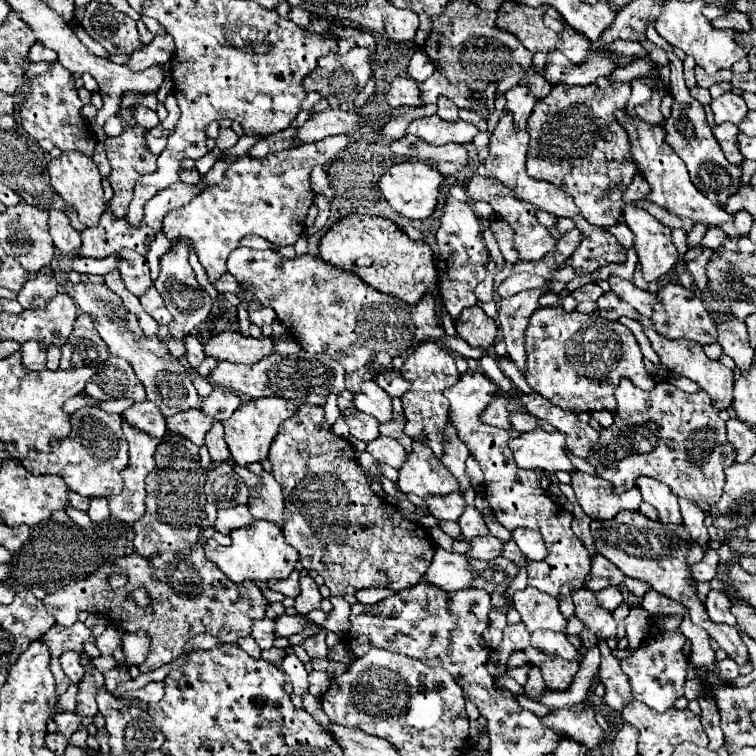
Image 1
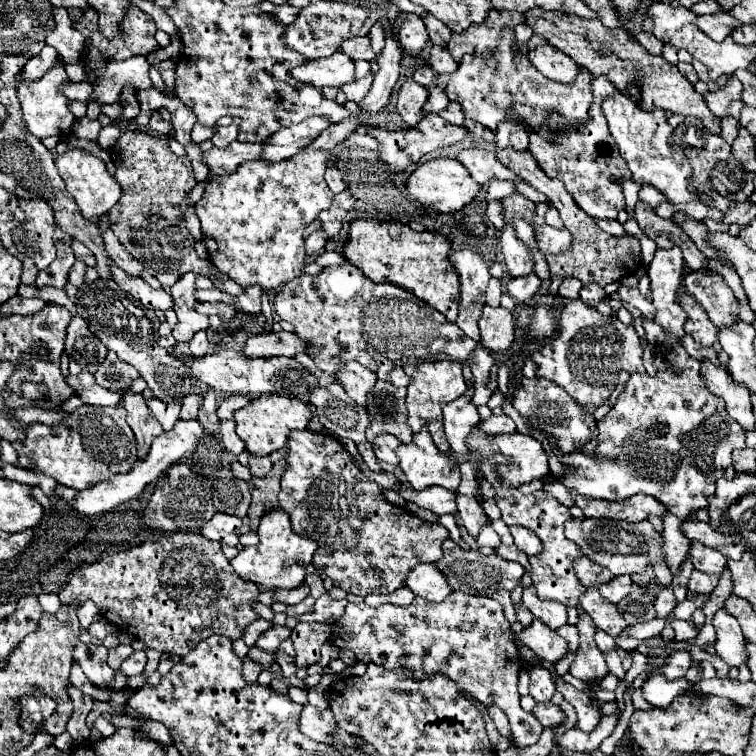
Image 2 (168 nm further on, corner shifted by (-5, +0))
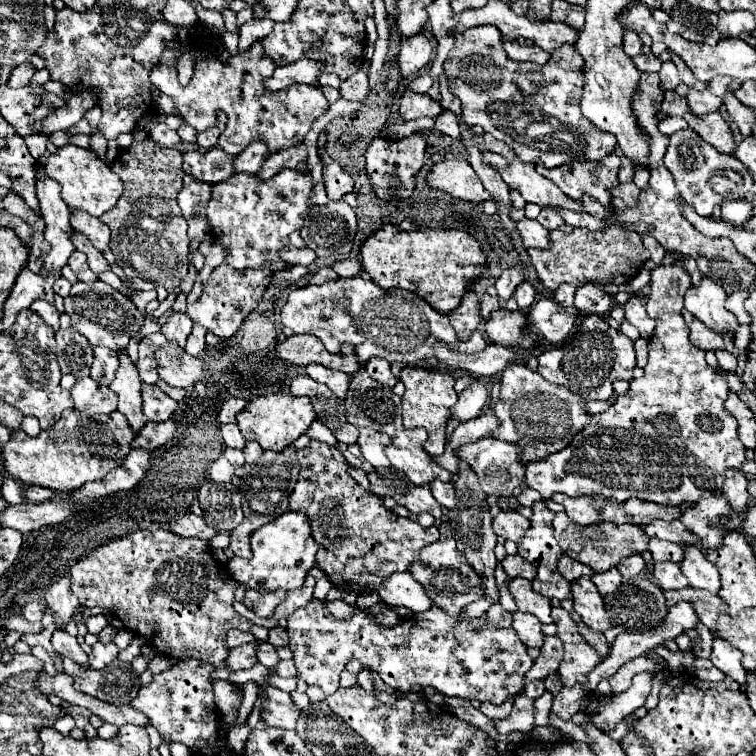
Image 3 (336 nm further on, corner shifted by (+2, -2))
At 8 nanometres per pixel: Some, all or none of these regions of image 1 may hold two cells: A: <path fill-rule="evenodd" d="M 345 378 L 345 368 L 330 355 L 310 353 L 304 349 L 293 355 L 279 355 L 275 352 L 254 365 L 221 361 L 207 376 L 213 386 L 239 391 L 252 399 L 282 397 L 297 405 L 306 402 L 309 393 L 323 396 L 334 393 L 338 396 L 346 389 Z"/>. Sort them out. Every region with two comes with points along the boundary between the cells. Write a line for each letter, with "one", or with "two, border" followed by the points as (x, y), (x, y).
A: one

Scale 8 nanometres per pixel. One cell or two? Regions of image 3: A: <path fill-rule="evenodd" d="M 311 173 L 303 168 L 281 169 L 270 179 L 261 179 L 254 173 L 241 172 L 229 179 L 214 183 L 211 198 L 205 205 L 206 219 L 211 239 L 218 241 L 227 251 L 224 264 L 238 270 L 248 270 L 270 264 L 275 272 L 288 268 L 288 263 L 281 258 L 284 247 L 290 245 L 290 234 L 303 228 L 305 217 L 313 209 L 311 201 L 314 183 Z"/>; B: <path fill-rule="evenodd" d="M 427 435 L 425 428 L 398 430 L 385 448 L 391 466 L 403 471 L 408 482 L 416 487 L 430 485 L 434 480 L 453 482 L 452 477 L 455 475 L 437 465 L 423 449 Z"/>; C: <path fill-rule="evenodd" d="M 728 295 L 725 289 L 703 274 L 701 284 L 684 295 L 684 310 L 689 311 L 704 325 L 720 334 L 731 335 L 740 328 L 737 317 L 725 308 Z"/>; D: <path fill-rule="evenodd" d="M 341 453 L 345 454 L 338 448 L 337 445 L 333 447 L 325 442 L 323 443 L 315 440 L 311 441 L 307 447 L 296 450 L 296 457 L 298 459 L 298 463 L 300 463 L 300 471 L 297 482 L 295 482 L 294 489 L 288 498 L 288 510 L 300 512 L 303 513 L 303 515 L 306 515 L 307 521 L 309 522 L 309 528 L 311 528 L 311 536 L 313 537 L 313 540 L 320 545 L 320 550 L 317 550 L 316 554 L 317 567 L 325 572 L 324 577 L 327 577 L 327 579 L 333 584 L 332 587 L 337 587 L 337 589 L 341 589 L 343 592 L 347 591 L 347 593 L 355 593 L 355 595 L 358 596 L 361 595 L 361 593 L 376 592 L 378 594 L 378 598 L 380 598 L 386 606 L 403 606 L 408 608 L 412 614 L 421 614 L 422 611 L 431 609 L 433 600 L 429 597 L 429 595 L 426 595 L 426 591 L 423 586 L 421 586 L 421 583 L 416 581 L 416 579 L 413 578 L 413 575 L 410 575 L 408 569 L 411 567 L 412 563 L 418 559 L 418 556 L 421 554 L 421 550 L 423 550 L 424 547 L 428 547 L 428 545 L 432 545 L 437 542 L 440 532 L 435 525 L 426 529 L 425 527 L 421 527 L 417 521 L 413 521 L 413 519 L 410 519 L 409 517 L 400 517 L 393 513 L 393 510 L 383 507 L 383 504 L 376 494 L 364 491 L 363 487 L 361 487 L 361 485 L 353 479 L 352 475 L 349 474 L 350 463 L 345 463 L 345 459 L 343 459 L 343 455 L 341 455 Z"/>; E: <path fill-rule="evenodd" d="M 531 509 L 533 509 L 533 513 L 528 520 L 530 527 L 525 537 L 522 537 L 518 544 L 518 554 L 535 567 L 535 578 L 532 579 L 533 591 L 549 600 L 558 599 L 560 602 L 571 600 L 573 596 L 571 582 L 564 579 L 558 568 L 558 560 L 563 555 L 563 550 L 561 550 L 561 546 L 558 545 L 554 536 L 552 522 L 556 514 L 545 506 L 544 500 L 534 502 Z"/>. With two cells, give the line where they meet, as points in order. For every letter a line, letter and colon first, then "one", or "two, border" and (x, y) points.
A: one
B: one
C: one
D: two, border (407, 570), (392, 573), (376, 591)
E: one

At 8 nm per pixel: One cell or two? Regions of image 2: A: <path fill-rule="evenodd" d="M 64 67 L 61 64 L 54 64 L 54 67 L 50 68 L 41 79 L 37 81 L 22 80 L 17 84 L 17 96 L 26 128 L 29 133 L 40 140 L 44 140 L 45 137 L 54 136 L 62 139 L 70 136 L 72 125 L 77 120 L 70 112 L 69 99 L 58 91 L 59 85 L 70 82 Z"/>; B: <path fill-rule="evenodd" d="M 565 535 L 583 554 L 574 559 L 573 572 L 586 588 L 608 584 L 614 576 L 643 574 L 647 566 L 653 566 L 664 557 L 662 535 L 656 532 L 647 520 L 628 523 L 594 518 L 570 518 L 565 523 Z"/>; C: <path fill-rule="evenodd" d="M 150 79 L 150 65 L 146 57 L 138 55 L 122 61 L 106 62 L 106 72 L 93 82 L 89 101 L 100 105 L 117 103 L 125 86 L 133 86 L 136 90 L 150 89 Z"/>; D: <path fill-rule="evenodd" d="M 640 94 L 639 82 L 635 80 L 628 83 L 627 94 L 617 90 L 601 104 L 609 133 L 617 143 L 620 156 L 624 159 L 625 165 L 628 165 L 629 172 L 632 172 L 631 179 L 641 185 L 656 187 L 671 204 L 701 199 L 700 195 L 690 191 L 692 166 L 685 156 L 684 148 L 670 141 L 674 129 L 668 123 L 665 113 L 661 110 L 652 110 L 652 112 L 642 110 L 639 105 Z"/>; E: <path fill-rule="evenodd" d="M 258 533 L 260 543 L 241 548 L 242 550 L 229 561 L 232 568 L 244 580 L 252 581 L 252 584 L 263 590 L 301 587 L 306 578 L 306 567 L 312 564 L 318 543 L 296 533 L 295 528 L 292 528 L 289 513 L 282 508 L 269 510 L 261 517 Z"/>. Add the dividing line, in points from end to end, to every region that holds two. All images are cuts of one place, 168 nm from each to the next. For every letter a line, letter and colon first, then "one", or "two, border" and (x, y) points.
A: one
B: two, border (583, 556), (601, 567), (605, 567), (614, 575)
C: one
D: one
E: one

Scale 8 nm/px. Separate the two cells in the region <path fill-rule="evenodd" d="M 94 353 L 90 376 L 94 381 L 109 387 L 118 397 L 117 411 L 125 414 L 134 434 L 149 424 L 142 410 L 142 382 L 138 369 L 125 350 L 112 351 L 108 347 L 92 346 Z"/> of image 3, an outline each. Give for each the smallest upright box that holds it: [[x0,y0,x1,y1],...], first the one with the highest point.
[[90,346,120,387],[109,350,150,434]]

